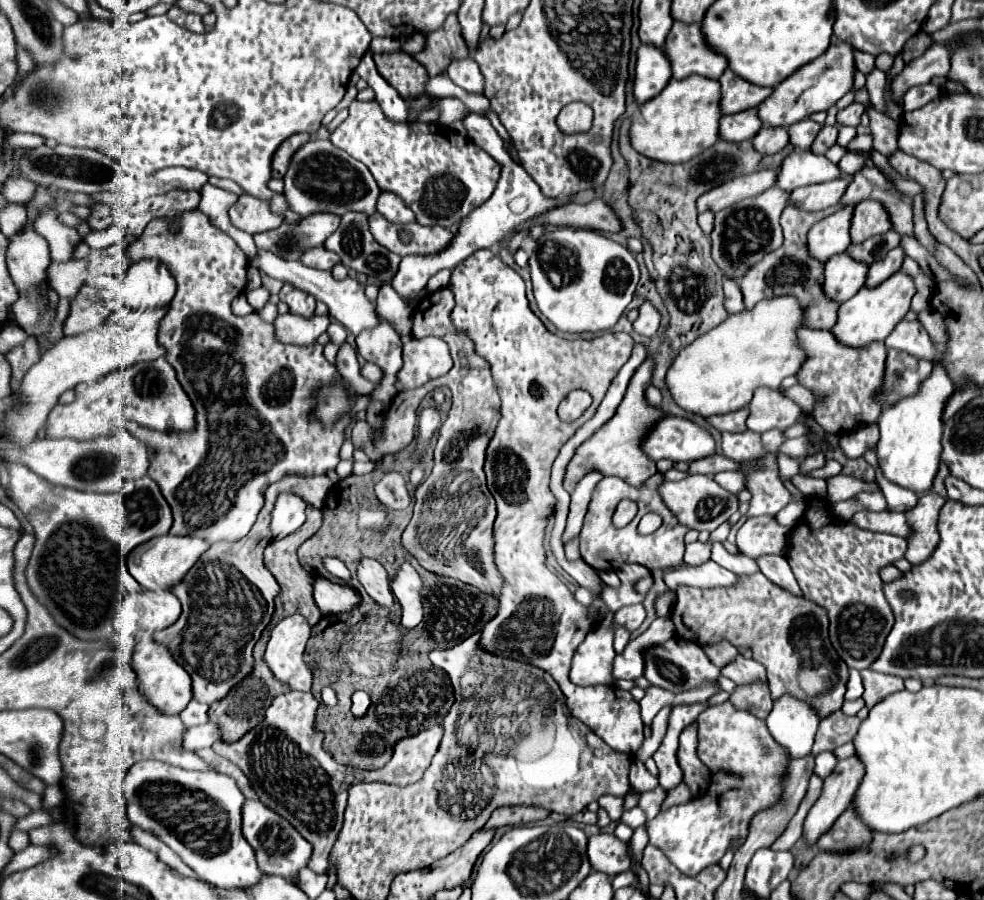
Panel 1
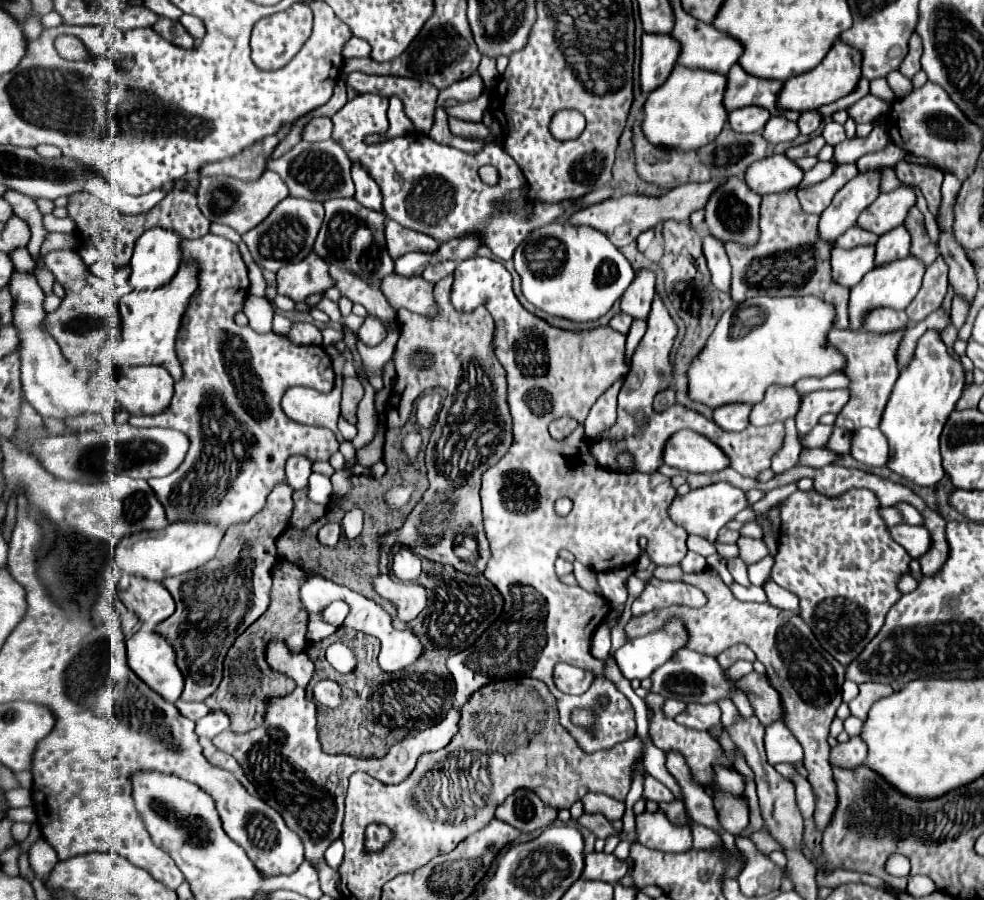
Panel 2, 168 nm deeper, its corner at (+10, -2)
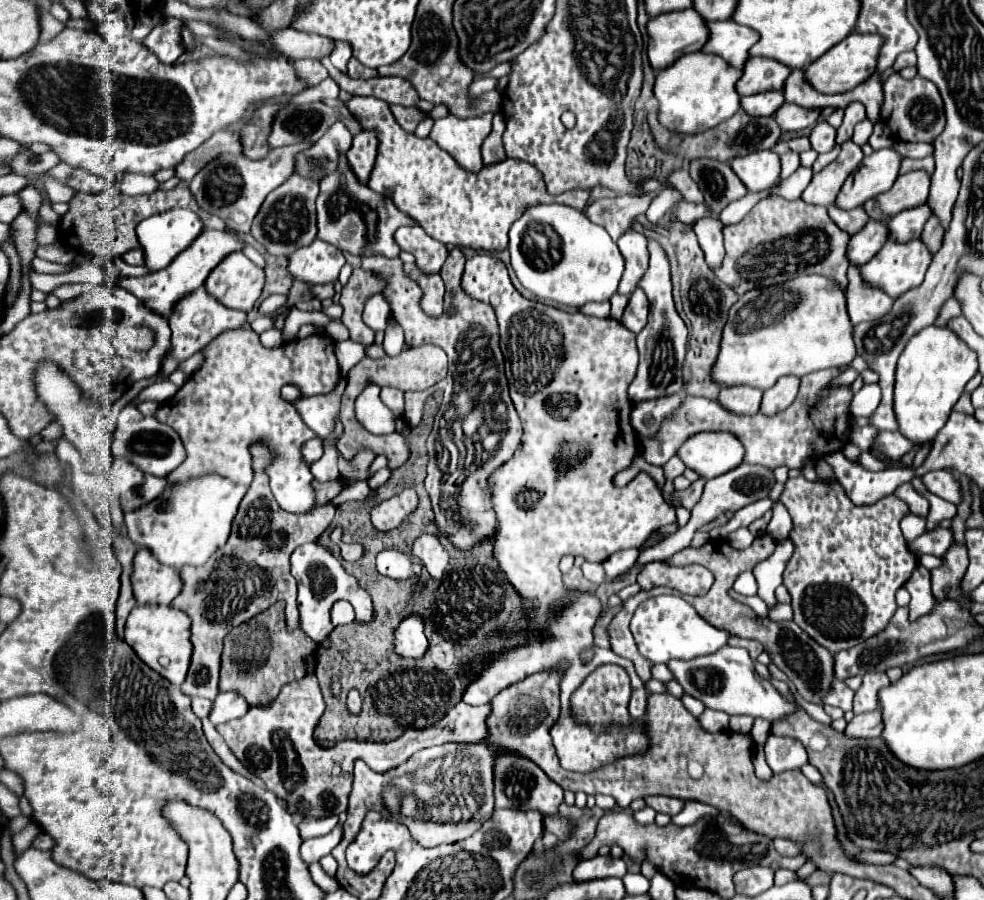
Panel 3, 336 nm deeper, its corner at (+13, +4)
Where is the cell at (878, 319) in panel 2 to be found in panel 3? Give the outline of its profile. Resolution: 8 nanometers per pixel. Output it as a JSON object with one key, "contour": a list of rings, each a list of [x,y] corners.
{"contour":[[[856,265],[848,267],[848,287],[846,287],[846,297],[848,297],[848,313],[854,325],[862,323],[862,321],[872,321],[872,319],[880,319],[884,317],[894,299],[886,293],[882,293],[882,289],[866,285],[866,281],[862,281],[860,269]]]}

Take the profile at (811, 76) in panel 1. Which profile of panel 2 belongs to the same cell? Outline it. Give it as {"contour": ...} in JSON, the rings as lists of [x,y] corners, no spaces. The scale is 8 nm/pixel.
{"contour":[[[837,41],[837,43],[833,43],[833,47],[825,55],[825,59],[813,71],[801,73],[783,83],[781,95],[777,95],[777,107],[789,109],[789,111],[819,109],[821,105],[833,103],[837,99],[845,97],[847,93],[851,93],[855,89],[859,77],[861,77],[861,53],[853,47]]]}

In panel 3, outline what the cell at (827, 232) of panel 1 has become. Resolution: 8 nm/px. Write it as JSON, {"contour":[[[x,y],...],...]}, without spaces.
{"contour":[[[880,149],[864,157],[860,167],[846,179],[836,205],[842,209],[854,209],[882,191],[888,191],[898,177],[900,161],[902,155],[894,149]]]}

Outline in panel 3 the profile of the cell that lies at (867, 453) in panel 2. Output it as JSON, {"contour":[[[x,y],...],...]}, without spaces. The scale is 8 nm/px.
{"contour":[[[882,431],[872,445],[872,449],[878,449],[892,459],[900,459],[902,455],[910,453],[912,447],[914,447],[914,443],[910,439],[906,439],[902,433],[890,433],[890,431]]]}

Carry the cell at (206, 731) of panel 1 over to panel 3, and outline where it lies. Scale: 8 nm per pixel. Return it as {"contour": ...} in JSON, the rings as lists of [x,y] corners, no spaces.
{"contour":[[[226,691],[226,693],[220,693],[214,701],[214,707],[212,707],[212,713],[210,713],[210,721],[214,725],[220,725],[220,723],[226,723],[226,721],[232,721],[232,719],[238,719],[242,717],[246,711],[248,711],[248,701],[240,695],[240,693],[234,693],[234,691]]]}

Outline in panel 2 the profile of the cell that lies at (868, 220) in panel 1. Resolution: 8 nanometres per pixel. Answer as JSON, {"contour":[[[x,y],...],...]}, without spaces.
{"contour":[[[901,187],[891,193],[881,193],[857,219],[857,227],[883,235],[899,227],[909,211],[915,205],[915,193],[911,187]]]}

